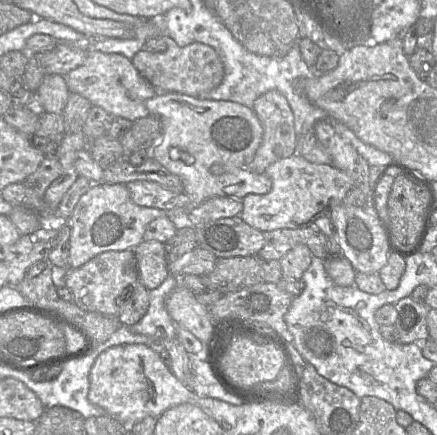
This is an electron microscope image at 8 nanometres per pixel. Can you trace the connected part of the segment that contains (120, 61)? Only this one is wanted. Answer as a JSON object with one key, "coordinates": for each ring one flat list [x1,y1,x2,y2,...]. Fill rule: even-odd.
{"coordinates":[[88,51,84,63,64,76,70,93,76,93,86,98,92,106,104,109,112,117,122,117,131,122,146,117,149,111,145,101,152,98,158,92,133,66,131,60,117,53,102,53]]}

